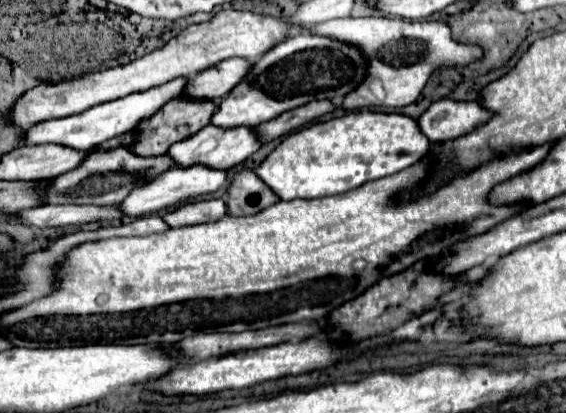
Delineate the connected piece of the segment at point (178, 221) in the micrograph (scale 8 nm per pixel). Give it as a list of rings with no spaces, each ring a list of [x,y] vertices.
[[[204,199],[204,201],[194,201],[186,203],[172,213],[166,213],[162,219],[170,227],[184,227],[184,225],[200,225],[200,223],[212,223],[220,221],[228,213],[228,207],[224,199]]]

